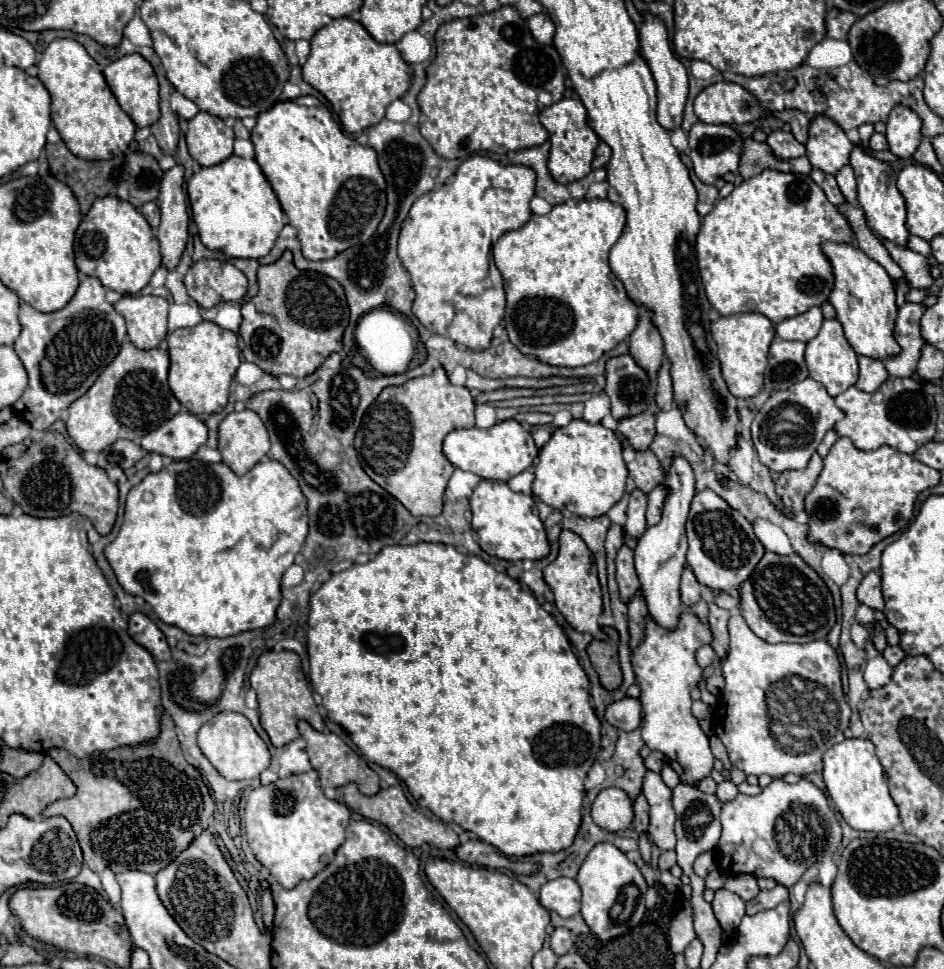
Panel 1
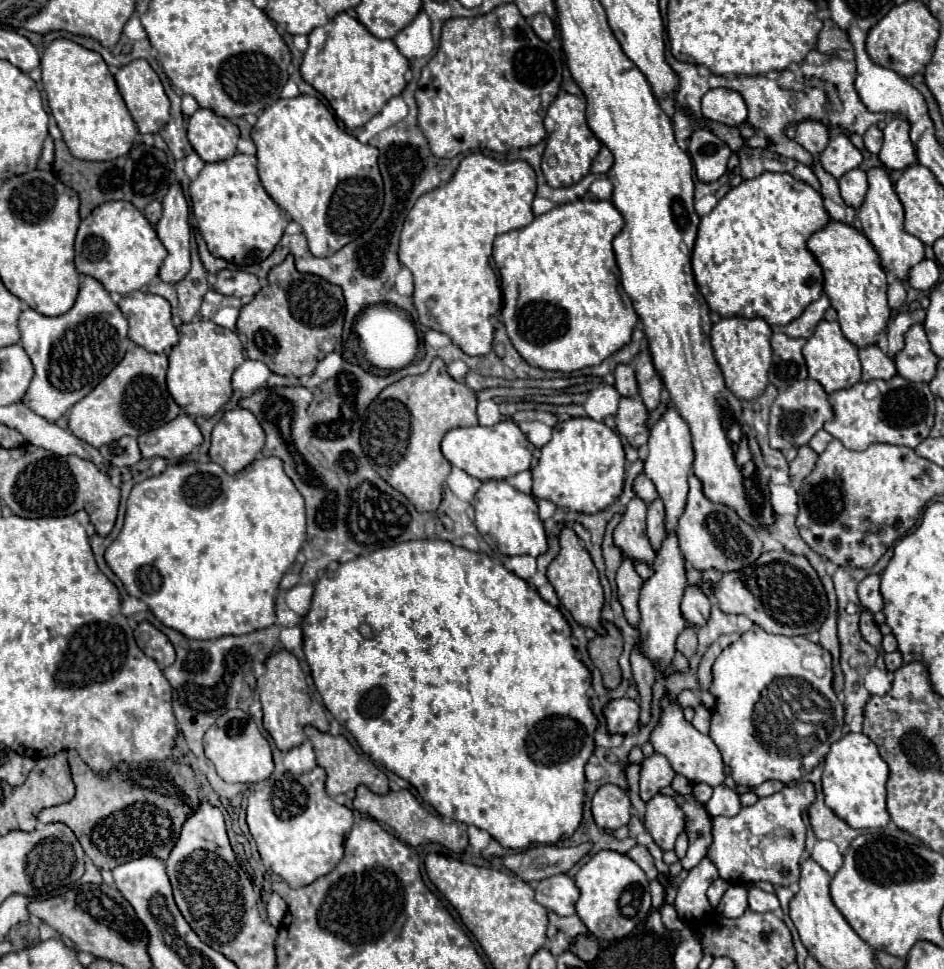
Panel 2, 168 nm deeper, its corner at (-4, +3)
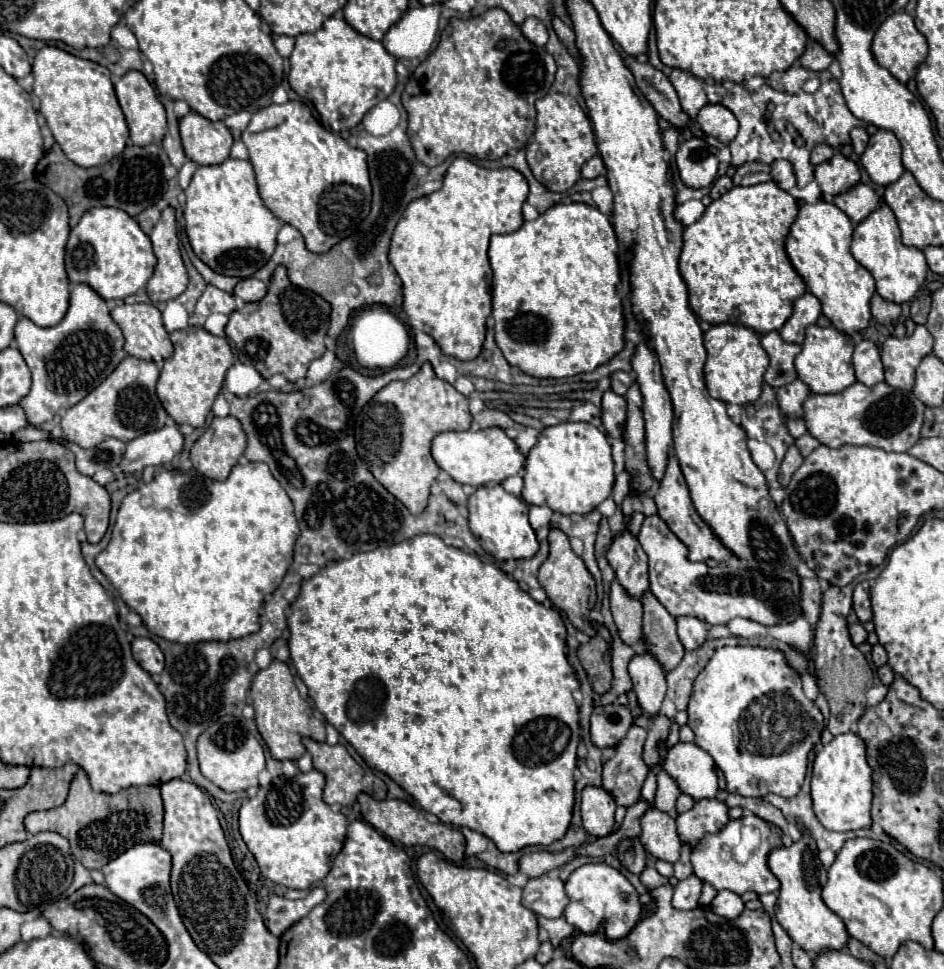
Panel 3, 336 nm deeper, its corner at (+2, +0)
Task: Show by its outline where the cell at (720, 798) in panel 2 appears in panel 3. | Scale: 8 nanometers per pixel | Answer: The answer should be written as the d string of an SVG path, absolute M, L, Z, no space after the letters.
M700 799L690 811L680 813L676 819L680 839L688 845L694 845L698 837L704 837L706 833L716 833L728 821L728 805L718 799Z

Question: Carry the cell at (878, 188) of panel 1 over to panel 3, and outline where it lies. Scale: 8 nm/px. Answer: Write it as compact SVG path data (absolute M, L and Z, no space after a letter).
M880 201L876 211L872 211L864 221L856 225L852 235L852 255L860 265L864 265L872 273L872 277L876 279L878 295L882 295L888 301L894 303L910 301L926 281L928 265L924 253L916 247L906 247L900 241L896 217L884 201Z

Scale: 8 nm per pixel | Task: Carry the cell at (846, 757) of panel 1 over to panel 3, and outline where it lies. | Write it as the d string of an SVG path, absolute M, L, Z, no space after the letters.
M856 733L836 735L814 759L812 803L818 821L830 831L866 829L872 825L872 769L866 761L866 743Z

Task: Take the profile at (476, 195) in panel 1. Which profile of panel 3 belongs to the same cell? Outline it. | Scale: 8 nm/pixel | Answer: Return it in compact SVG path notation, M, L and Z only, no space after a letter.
M456 157L452 161L452 165L448 167L448 171L446 171L442 189L438 189L438 191L434 191L430 195L424 195L420 199L414 199L408 205L408 209L404 211L402 219L398 221L390 242L390 264L394 265L398 277L402 279L402 293L404 293L402 307L408 313L408 319L410 319L412 329L424 331L424 333L432 335L434 341L440 345L440 349L442 349L444 355L456 357L460 361L472 361L474 357L480 355L482 343L484 343L484 333L486 333L486 319L488 319L488 315L492 311L490 287L488 287L488 281L486 281L486 278L490 278L492 275L488 255L486 255L488 241L490 241L490 237L494 233L514 233L516 229L520 229L520 225L524 223L524 219L522 219L522 203L526 201L526 197L528 197L528 183L522 177L522 173L518 173L516 169L482 169L482 167L474 165L470 159L466 159L466 157Z

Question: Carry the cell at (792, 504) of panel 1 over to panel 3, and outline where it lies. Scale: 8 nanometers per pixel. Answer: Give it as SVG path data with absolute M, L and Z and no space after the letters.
M792 445L792 447L786 451L786 457L784 457L782 465L780 465L780 475L778 475L778 481L780 481L780 485L782 485L782 487L786 487L786 485L790 483L790 479L792 479L794 471L802 465L802 461L804 461L804 457L800 455L798 447L796 447L796 445Z

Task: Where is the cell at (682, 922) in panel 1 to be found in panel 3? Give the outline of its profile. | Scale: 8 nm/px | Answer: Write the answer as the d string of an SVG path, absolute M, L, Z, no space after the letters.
M690 875L688 879L680 881L674 887L674 897L672 897L672 905L676 909L696 909L698 907L698 899L702 893L702 879L696 875Z

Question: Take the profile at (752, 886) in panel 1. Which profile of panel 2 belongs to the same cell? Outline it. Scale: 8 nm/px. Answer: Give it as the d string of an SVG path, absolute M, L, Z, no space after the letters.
M750 888L748 890L748 904L754 912L774 912L780 906L780 902L774 894L768 894L760 888Z

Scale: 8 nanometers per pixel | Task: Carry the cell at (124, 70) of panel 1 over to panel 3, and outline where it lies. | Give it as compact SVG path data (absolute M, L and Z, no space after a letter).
M128 71L114 83L134 145L160 143L166 135L166 111L154 87L140 71Z

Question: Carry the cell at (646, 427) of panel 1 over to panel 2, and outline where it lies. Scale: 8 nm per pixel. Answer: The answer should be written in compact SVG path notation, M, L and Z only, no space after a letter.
M638 396L636 398L620 398L620 406L616 412L616 430L634 448L640 448L648 442L646 420L648 420L648 410Z

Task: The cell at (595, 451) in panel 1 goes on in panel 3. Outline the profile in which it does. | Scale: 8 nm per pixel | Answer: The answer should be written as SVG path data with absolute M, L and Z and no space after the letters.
M566 421L546 427L528 453L522 499L532 505L546 505L562 515L586 515L610 497L612 487L614 461L606 435L590 423Z

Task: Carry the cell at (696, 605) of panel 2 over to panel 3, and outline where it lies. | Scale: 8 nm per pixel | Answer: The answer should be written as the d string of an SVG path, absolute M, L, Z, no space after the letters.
M682 615L676 619L678 625L678 637L686 649L696 649L706 641L708 635L708 625L692 615Z

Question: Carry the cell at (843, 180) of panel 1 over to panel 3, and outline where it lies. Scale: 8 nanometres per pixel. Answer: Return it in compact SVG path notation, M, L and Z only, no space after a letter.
M852 185L848 191L838 193L834 197L834 205L838 209L842 209L854 223L860 223L868 213L872 213L876 209L876 205L880 203L880 199L876 197L876 193L864 185Z

